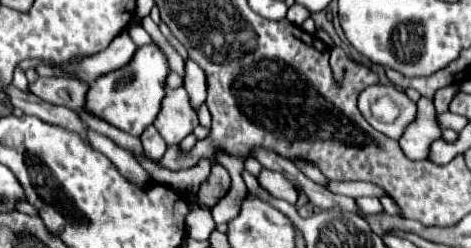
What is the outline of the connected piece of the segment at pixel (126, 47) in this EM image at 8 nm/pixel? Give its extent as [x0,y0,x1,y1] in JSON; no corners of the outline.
[66,33,136,83]

